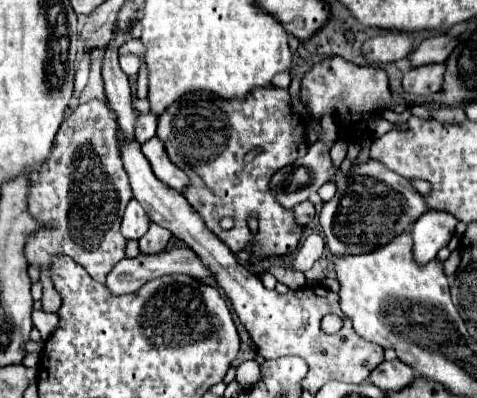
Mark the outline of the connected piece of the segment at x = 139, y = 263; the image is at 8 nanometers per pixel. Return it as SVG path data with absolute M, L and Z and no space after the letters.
M173 247L173 249L165 249L161 253L153 253L153 255L145 255L145 253L139 253L137 257L133 259L121 259L113 269L111 273L107 275L107 281L105 285L109 289L113 289L113 293L121 295L121 293L133 293L137 291L139 287L143 287L147 281L151 279L157 279L157 277L163 277L163 275L177 275L177 273L183 273L183 275L189 275L193 279L207 279L211 277L209 269L203 265L203 261L199 259L199 255L189 249L189 247Z

